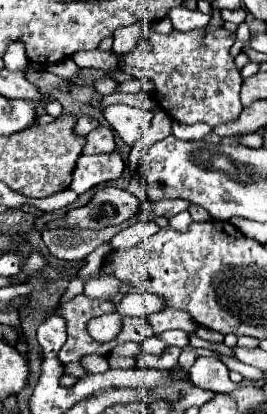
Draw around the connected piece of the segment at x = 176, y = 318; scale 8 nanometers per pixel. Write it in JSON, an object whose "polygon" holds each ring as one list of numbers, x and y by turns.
{"polygon":[[167,308,159,314,153,314,153,316,147,316,147,320,151,322,151,326,155,326,155,334,159,332,165,332,165,330,173,330,173,328,179,328,183,332,195,332,197,330,197,324,193,320,193,316,185,310,175,310,175,308]]}

